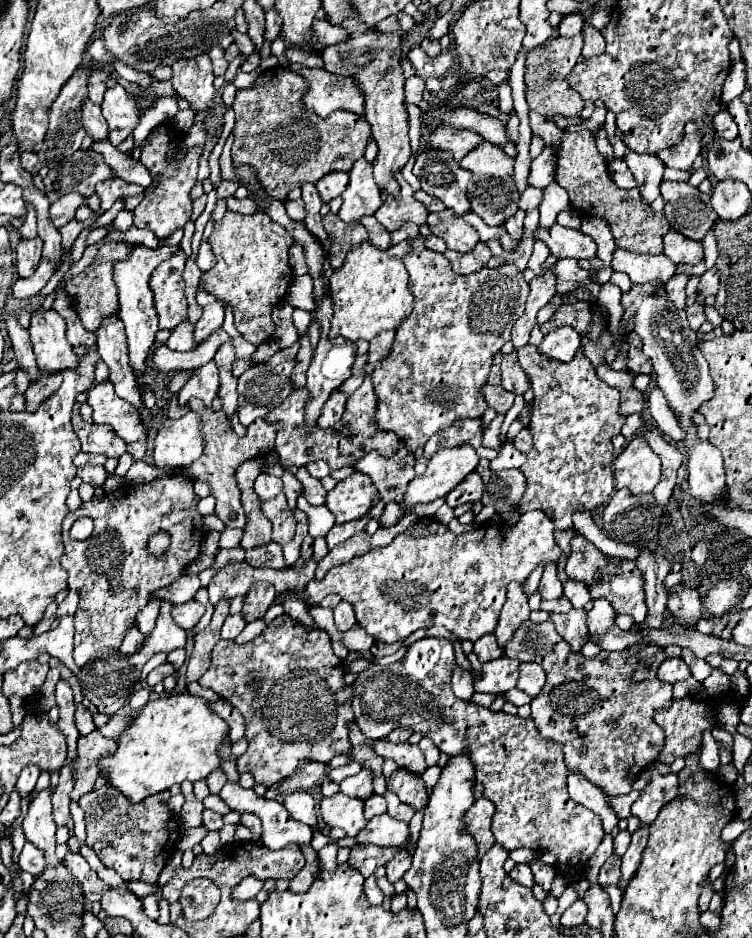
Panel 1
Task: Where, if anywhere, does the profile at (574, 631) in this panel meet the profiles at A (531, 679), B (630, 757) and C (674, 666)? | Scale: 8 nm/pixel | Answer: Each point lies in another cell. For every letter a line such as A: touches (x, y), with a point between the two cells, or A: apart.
A: apart
B: touches (569, 644)
C: apart

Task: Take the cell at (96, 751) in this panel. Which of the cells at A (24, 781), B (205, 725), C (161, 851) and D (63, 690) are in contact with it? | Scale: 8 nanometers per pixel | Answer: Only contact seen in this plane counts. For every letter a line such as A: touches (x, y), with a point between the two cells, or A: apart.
A: apart
B: touches (105, 756)
C: touches (85, 793)
D: touches (76, 748)

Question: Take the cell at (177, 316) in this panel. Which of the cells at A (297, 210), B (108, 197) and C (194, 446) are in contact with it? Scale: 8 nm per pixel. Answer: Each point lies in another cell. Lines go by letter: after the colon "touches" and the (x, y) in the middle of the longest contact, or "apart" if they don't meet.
A: apart
B: apart
C: apart

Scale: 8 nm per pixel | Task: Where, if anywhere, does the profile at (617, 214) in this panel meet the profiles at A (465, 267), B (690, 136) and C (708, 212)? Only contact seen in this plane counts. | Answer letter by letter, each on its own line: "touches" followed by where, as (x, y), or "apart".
A: apart
B: apart
C: touches (667, 219)

